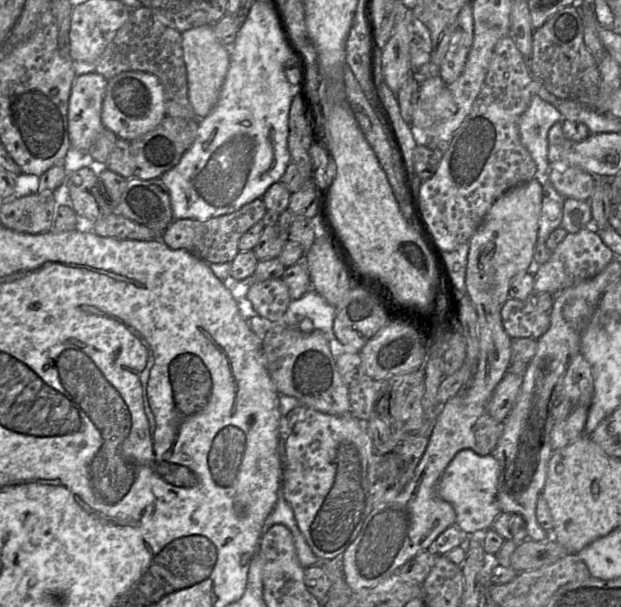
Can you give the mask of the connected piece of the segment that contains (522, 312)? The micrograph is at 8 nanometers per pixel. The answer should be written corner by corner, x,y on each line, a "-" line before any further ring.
508,298
501,309
503,327
512,338
539,339
550,327
549,312
537,309
529,299

